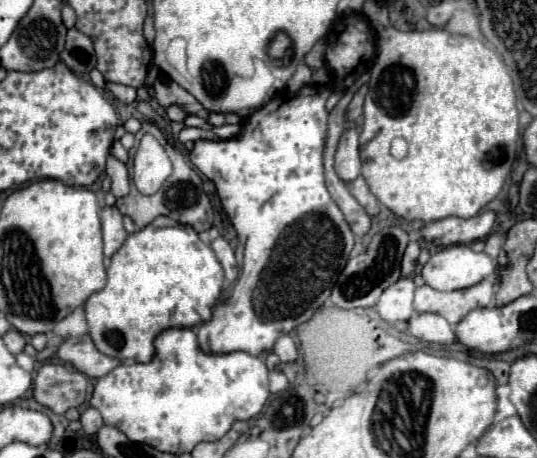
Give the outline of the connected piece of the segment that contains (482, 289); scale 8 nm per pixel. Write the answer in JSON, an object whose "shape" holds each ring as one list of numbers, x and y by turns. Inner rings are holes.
{"shape":[[487,278,471,288,455,290,455,292,439,292,431,286,421,286,415,290,415,312,433,312,449,320,453,326,459,324,471,310,485,308,491,304,495,294,493,280]]}

